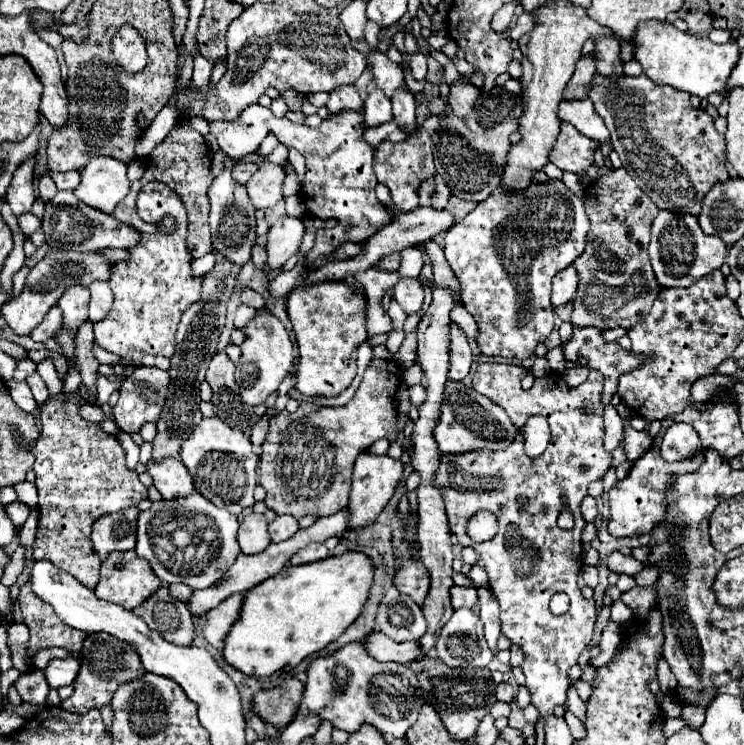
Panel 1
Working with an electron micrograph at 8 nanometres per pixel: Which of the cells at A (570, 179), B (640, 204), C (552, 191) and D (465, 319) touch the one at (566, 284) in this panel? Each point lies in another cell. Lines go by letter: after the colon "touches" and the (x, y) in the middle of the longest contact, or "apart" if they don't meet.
A: apart
B: touches (578, 281)
C: touches (552, 283)
D: apart

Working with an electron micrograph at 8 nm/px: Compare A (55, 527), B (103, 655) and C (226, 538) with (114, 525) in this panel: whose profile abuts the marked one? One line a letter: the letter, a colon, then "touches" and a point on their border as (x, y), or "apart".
A: touches (99, 518)
B: apart
C: touches (136, 529)

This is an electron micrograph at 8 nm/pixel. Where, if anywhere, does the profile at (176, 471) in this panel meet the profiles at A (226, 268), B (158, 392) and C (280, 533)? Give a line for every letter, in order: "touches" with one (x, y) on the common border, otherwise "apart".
A: touches (165, 457)
B: apart
C: apart

